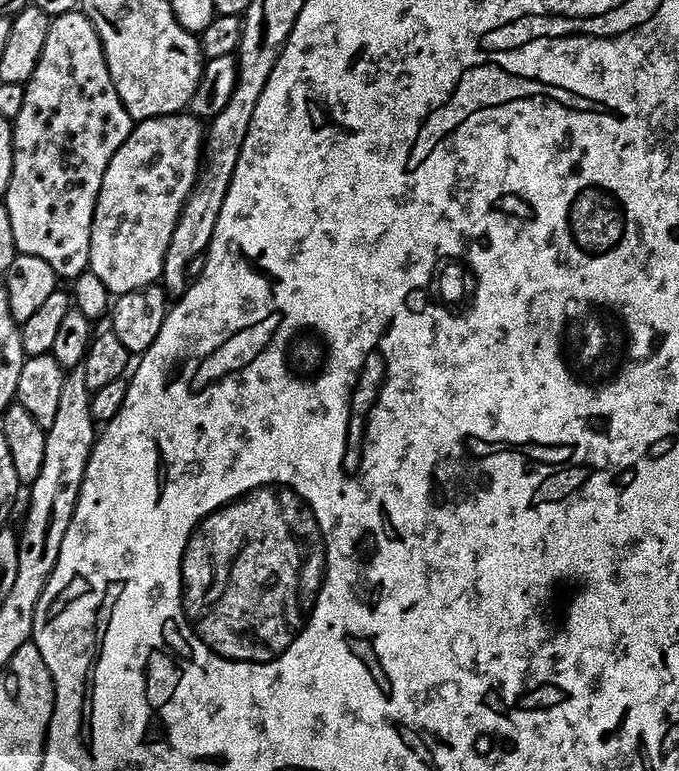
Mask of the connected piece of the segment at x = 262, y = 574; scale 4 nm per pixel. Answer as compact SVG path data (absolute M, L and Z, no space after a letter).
M260 480L260 484L252 484L252 488L236 492L236 496L228 496L228 500L220 500L216 508L208 508L208 512L200 512L200 516L192 520L192 528L188 528L184 544L180 544L180 560L176 560L176 604L180 604L180 620L184 620L184 628L192 632L192 640L196 640L208 656L216 656L220 664L268 668L268 664L284 660L284 656L292 652L292 644L308 632L308 624L312 624L312 616L316 616L316 608L320 608L320 596L324 596L324 588L328 588L328 568L332 568L332 560L328 560L328 532L324 532L324 524L320 524L312 500L308 500L296 484L288 484L288 480Z

